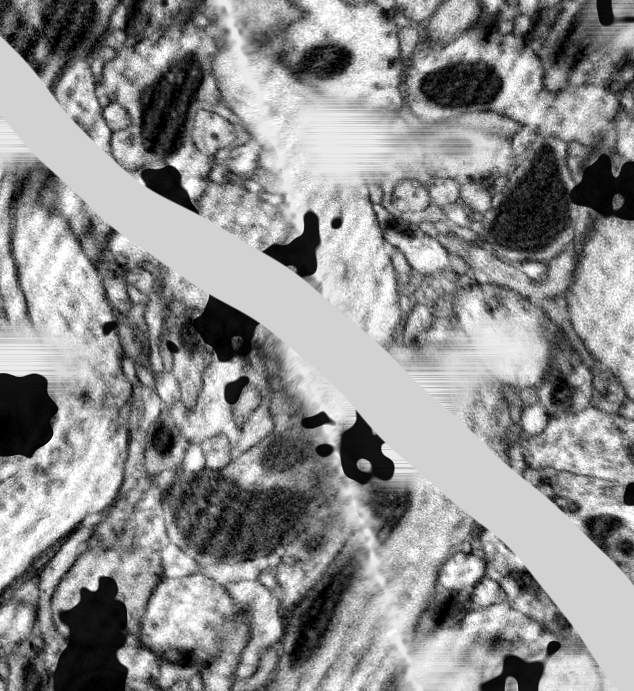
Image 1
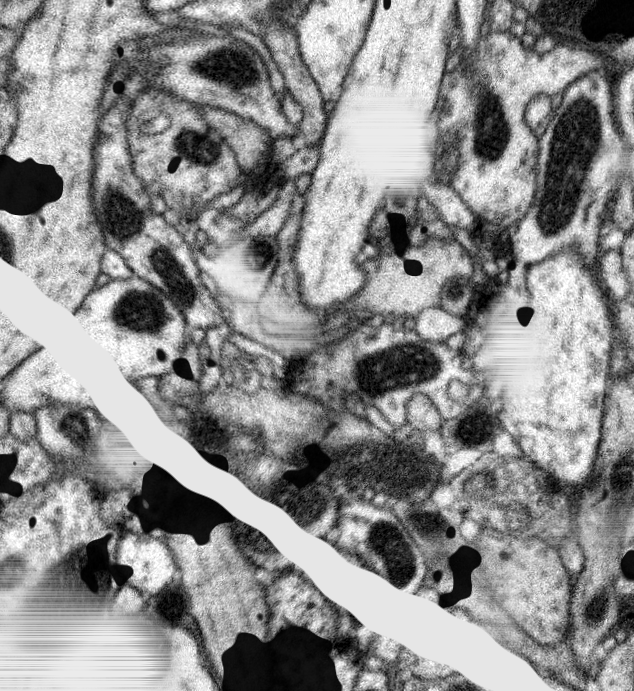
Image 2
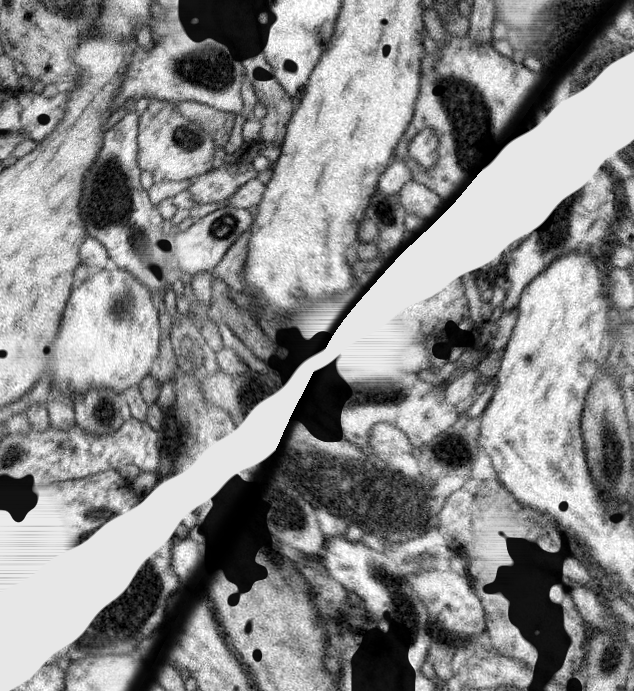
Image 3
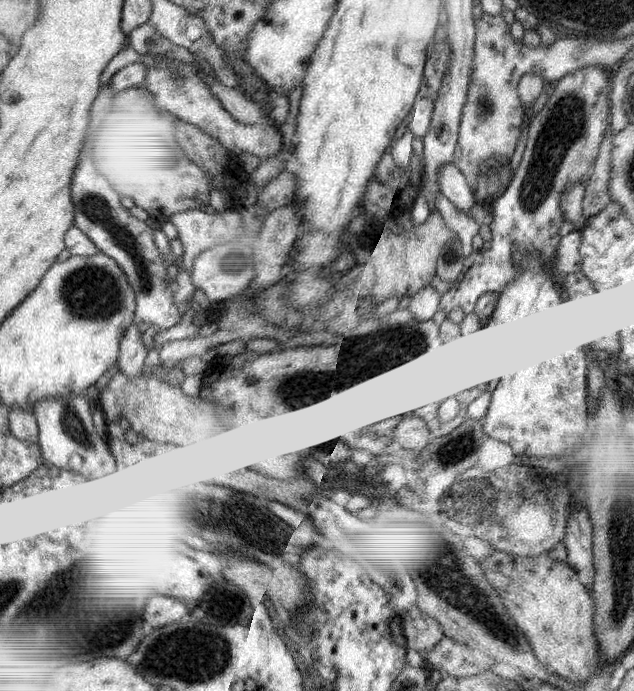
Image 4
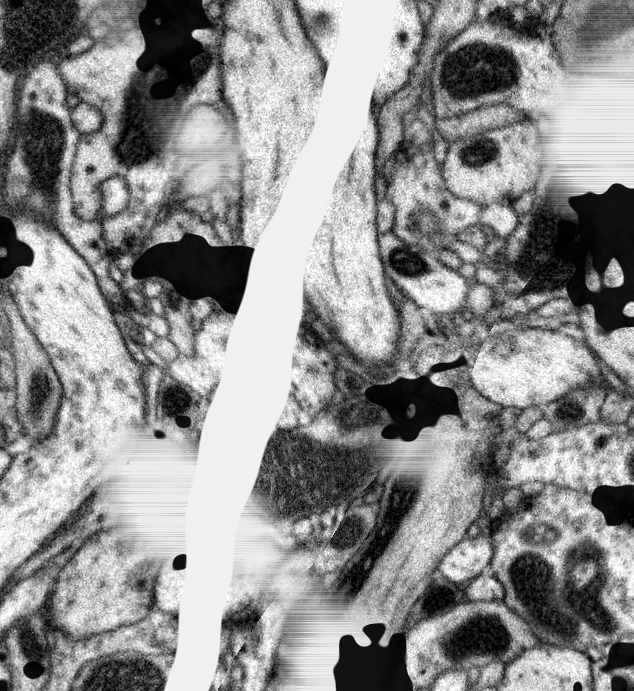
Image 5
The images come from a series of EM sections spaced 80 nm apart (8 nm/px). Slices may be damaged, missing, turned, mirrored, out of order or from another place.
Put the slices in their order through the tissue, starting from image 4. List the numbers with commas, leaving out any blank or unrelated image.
4, 2, 3, 5, 1

